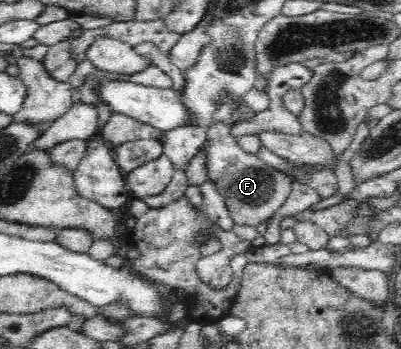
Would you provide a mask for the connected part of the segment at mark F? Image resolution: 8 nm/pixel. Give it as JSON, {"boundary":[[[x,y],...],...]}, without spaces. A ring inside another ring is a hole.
{"boundary":[[[215,121],[207,135],[206,167],[209,181],[226,197],[225,204],[235,224],[257,227],[266,222],[288,197],[293,184],[291,177],[263,163],[256,154],[244,151],[232,135],[230,126]]]}

